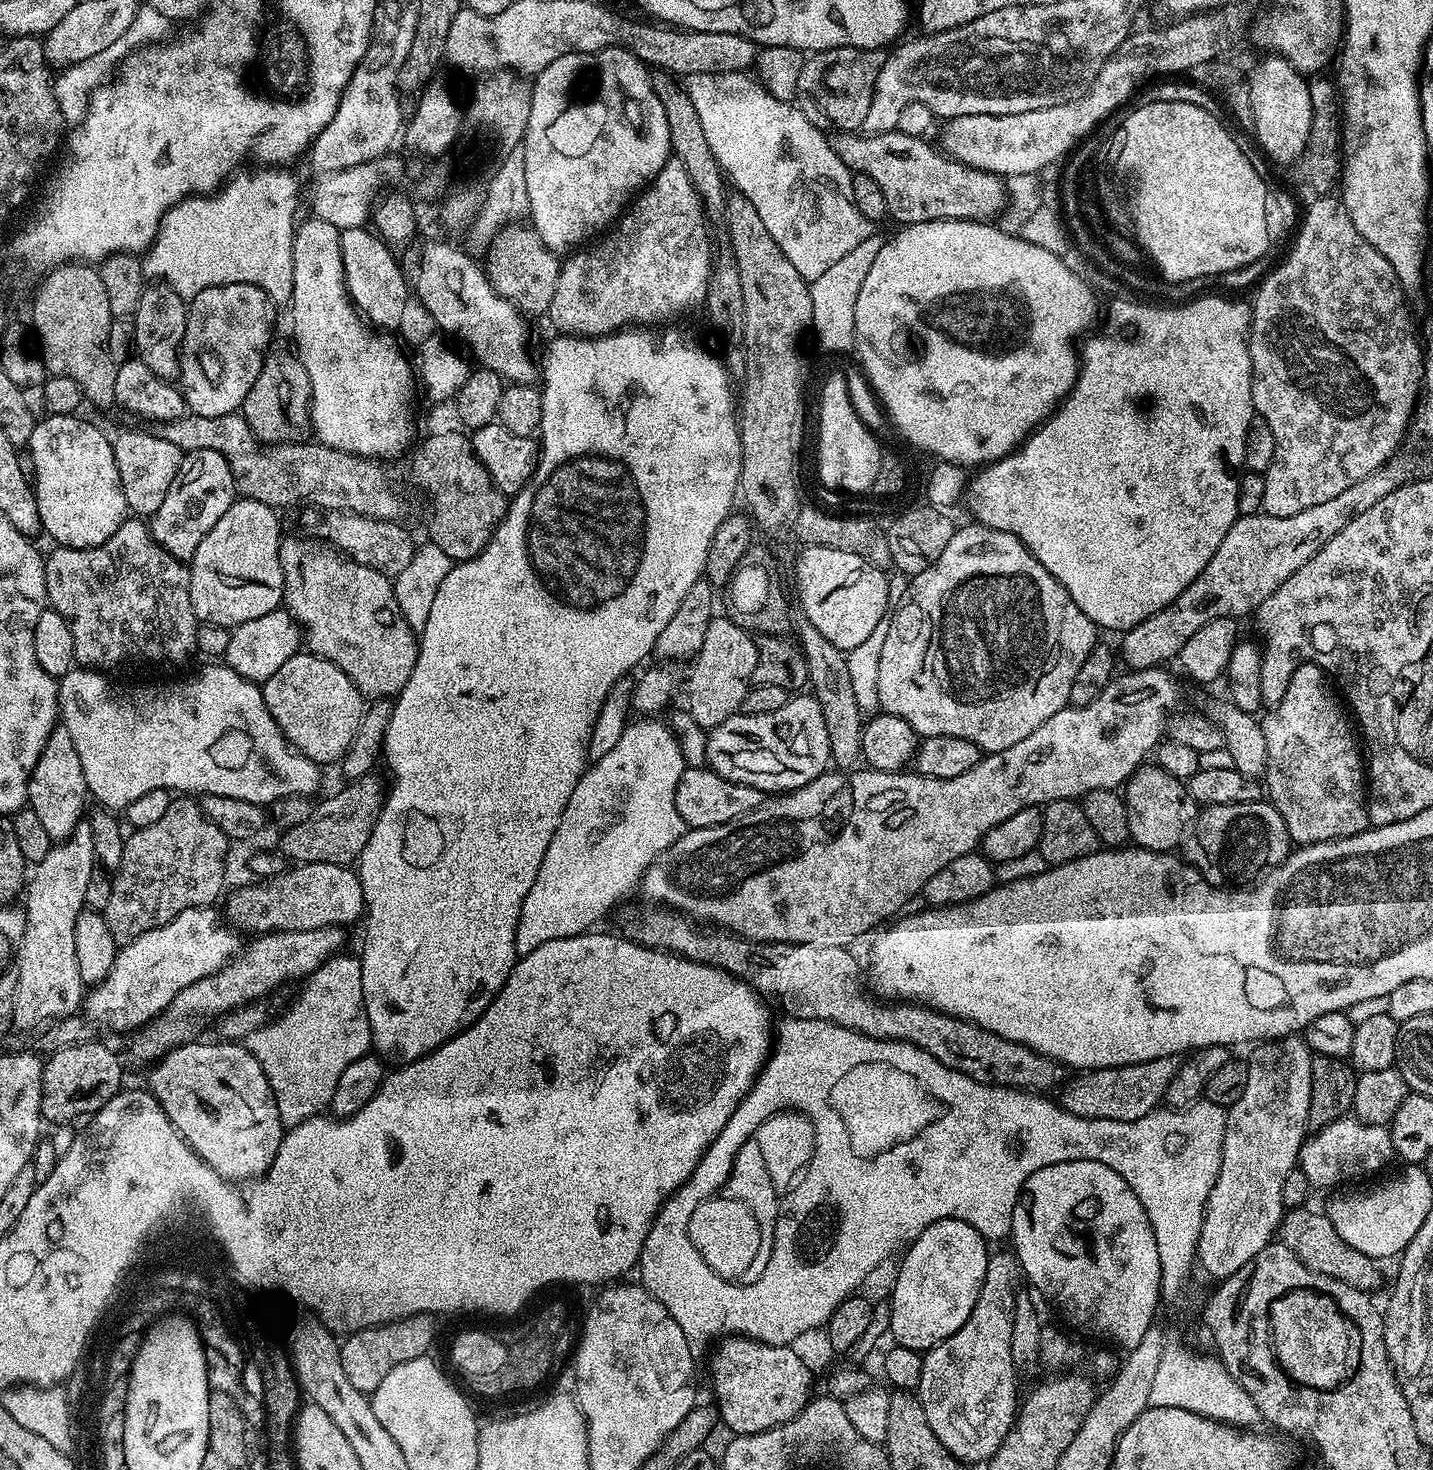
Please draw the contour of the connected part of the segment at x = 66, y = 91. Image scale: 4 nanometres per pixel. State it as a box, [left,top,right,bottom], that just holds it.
[52,6,170,126]

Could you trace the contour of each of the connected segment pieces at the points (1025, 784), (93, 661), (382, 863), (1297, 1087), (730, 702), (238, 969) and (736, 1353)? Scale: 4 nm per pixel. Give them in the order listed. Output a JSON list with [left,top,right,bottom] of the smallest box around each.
[[642,667,1180,948],[44,518,197,670],[358,326,740,1062],[1196,1034,1313,1282],[686,615,756,730],[132,927,344,1062],[712,1336,812,1436]]

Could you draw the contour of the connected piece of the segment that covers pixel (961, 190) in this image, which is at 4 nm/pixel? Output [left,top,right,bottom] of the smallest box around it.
[829,131,1006,226]

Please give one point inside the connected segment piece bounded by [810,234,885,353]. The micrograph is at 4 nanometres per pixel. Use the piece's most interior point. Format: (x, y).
(835, 293)

